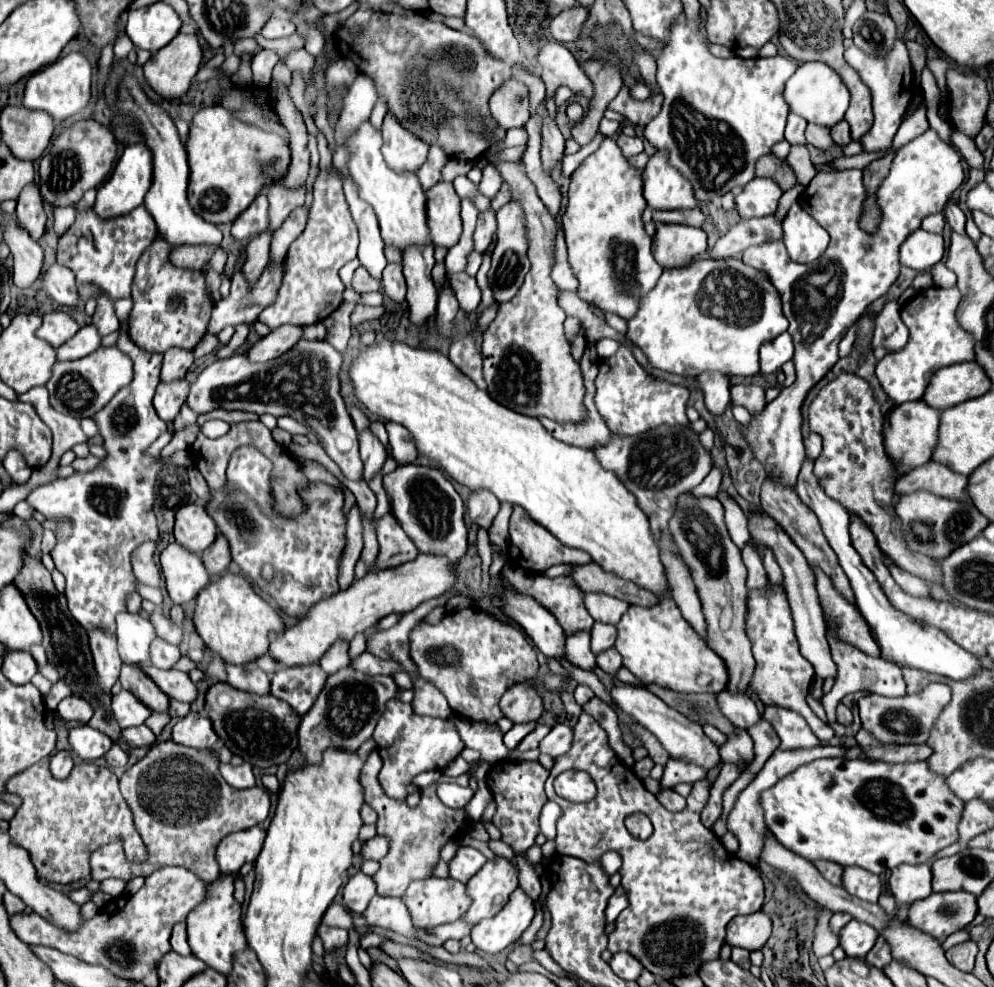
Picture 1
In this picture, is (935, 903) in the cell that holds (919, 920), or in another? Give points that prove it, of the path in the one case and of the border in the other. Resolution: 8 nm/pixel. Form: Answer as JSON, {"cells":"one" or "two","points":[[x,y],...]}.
{"cells":"one","points":[[919,915]]}

